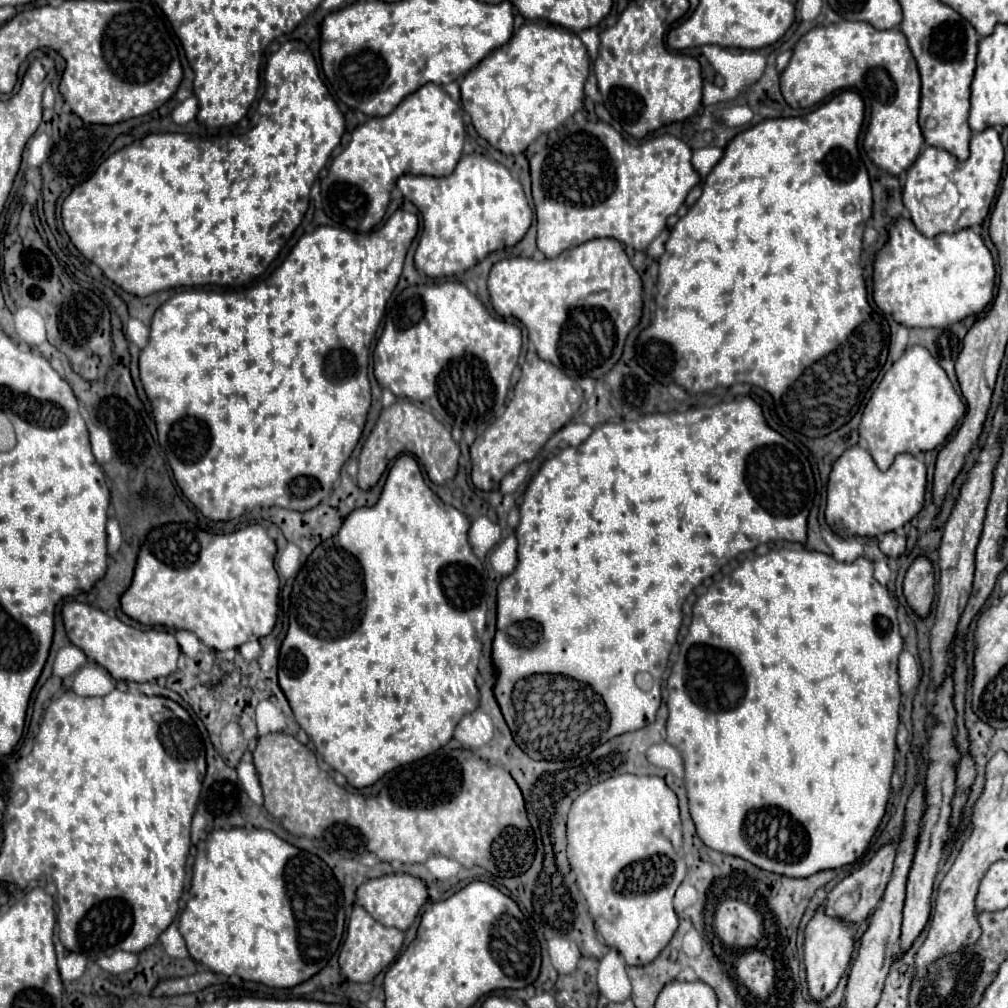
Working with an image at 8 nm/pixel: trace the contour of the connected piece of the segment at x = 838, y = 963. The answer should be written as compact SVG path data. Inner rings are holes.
M819 908L805 928L805 968L809 996L813 1002L823 1002L837 988L843 972L849 966L851 952L853 952L853 926L825 916L823 908Z

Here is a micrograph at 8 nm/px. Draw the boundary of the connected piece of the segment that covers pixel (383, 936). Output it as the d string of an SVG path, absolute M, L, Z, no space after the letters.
M355 906L353 914L349 918L347 936L339 954L339 966L341 974L347 980L353 982L371 982L381 970L385 970L399 954L403 946L403 932L397 928L385 928L383 924L377 924L371 920L371 916L365 912L365 908Z

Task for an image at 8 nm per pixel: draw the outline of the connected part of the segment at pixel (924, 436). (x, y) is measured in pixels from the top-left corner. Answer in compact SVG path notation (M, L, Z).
M911 346L889 368L889 372L883 376L881 384L873 392L869 404L863 410L863 418L861 418L861 424L859 424L859 434L861 434L863 440L867 440L869 452L873 456L877 468L887 470L893 464L897 454L907 452L907 454L913 454L913 456L921 456L923 452L941 446L947 440L947 436L951 434L951 430L955 428L955 424L961 420L963 414L965 414L965 404L961 402L961 398L953 390L953 384L947 378L945 370L937 364L937 360L929 354L927 348Z

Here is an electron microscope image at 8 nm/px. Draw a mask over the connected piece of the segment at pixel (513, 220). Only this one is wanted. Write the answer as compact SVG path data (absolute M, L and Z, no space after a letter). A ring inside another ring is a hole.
M483 154L463 156L451 176L443 178L411 176L411 174L401 176L397 180L397 188L407 200L411 200L419 208L423 216L423 234L415 252L415 268L425 272L429 278L455 276L479 264L487 254L519 244L533 220L533 212L527 204L519 180L515 180L503 164L493 162Z

